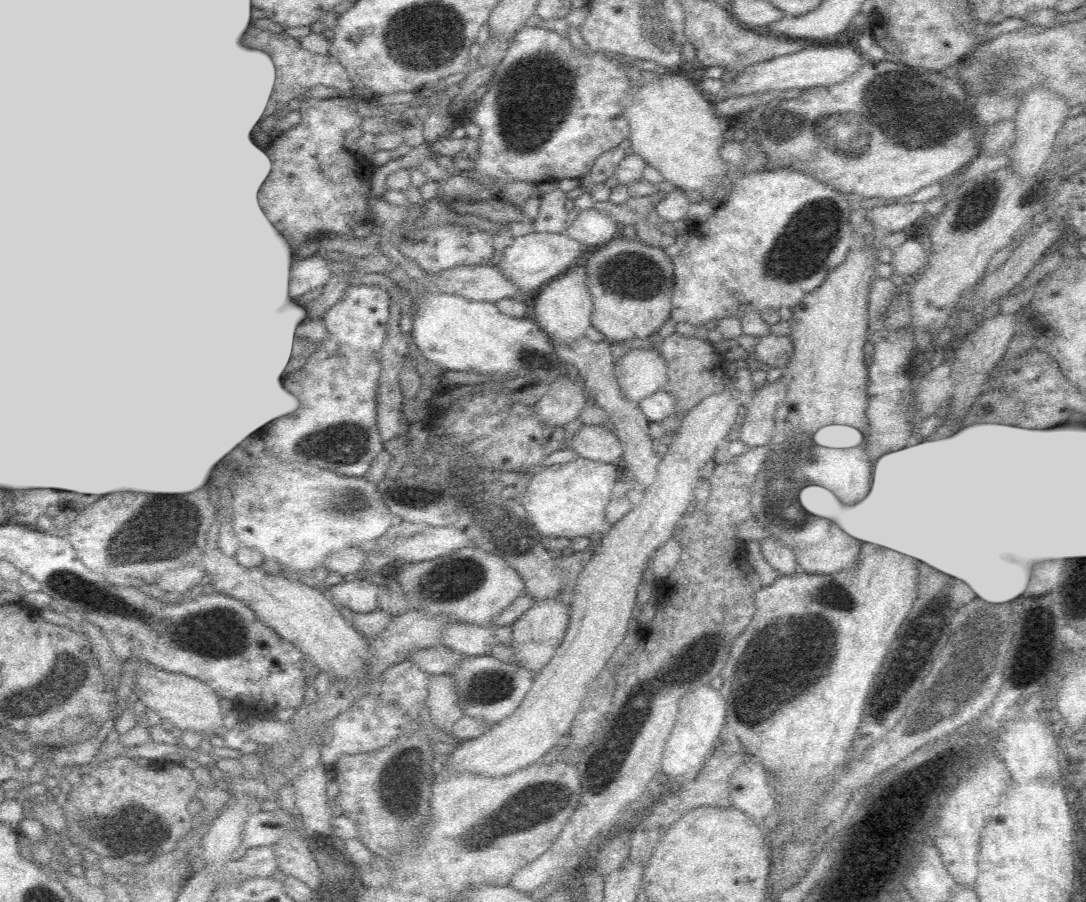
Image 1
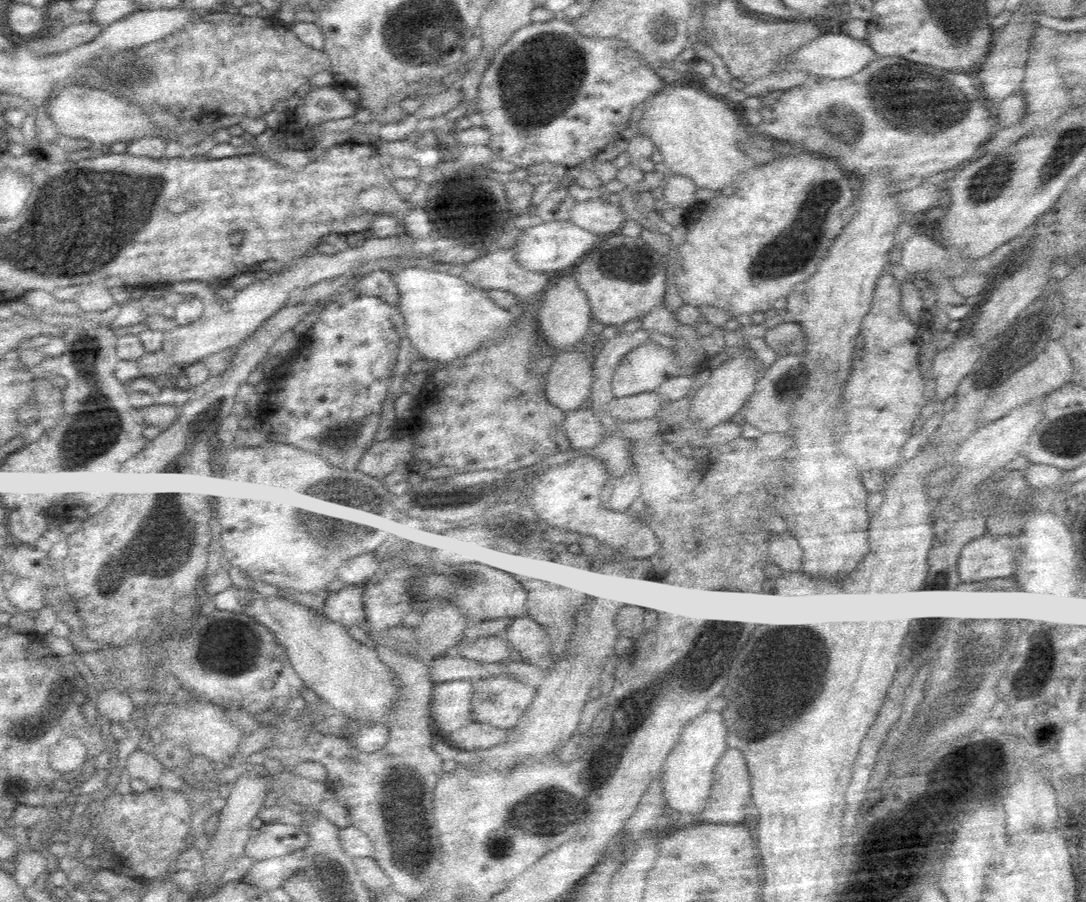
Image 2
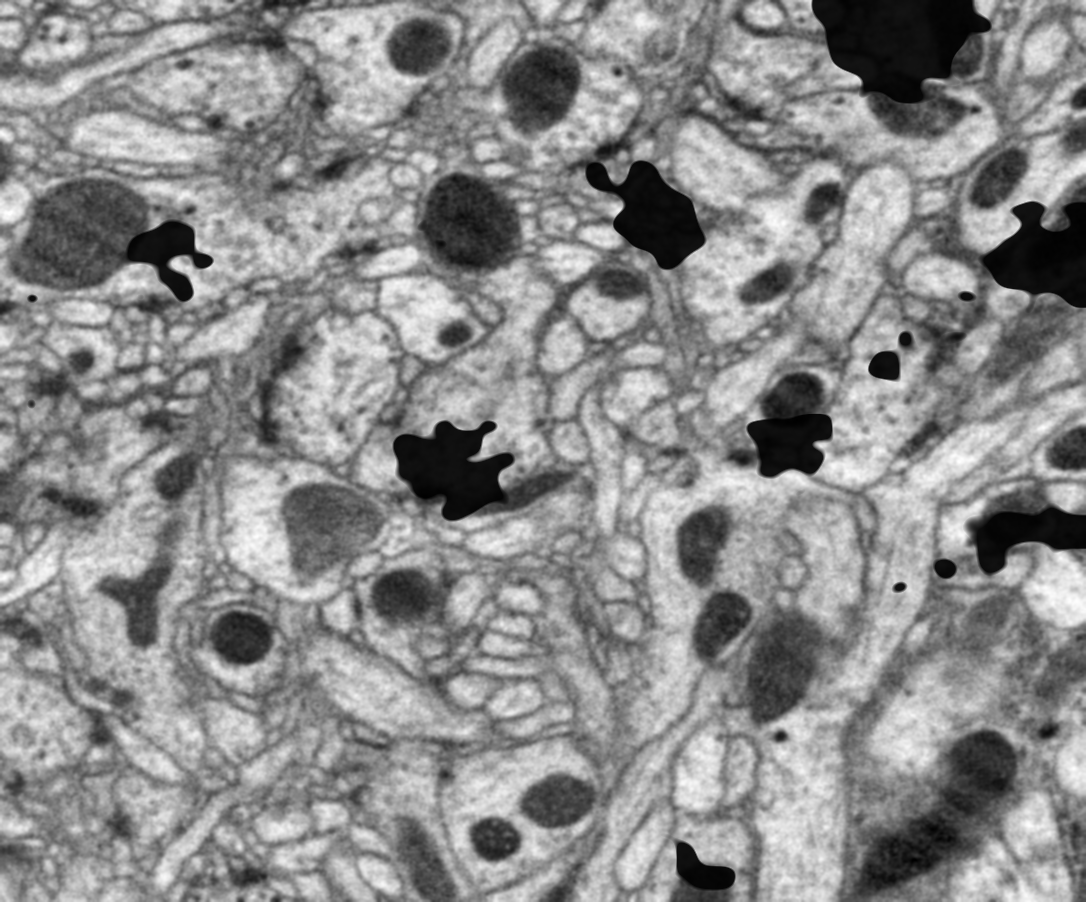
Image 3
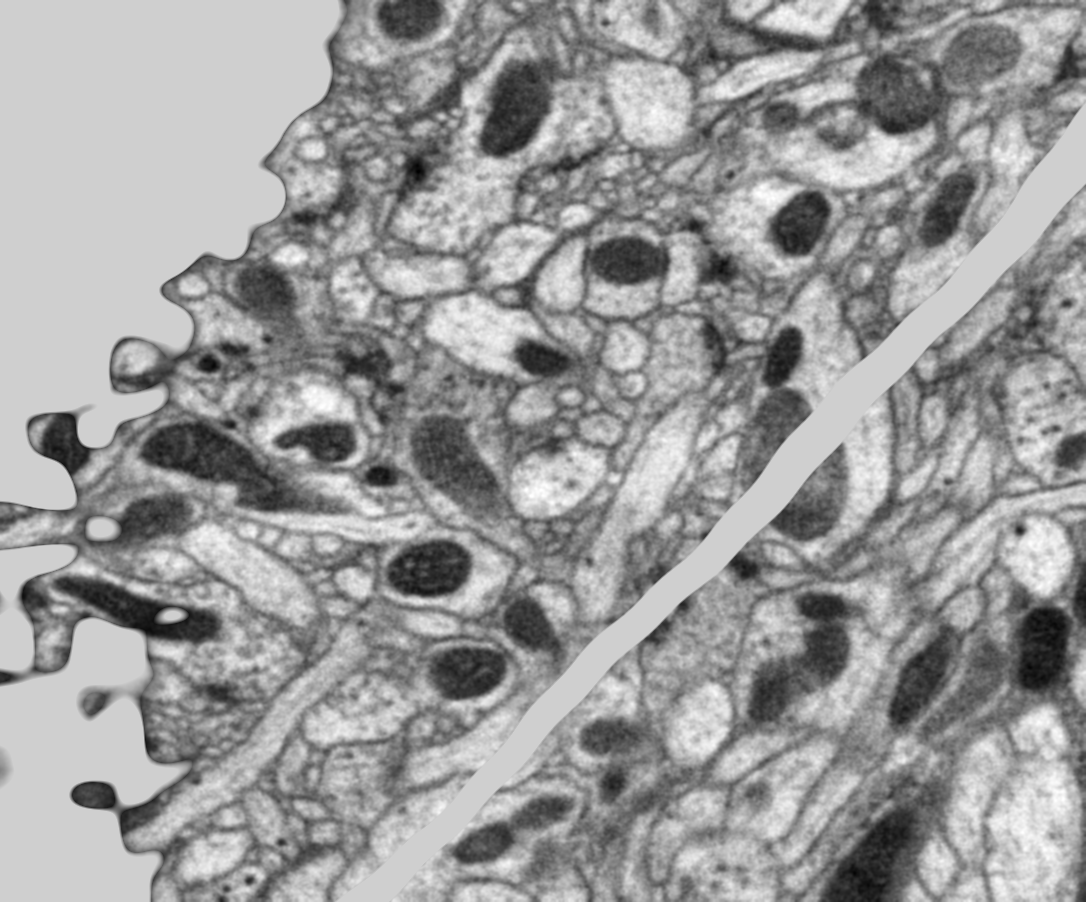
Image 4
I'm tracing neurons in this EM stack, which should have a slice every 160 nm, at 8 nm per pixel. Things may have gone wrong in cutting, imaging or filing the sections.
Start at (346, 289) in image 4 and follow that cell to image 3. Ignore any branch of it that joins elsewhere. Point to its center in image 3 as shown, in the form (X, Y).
(341, 371)

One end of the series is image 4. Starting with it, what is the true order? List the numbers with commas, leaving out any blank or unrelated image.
4, 1, 2, 3

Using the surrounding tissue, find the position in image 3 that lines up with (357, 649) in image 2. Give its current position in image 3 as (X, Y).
(358, 643)

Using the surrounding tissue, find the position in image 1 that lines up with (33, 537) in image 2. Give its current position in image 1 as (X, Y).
(34, 527)

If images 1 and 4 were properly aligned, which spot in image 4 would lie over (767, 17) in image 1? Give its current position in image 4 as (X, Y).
(762, 12)

